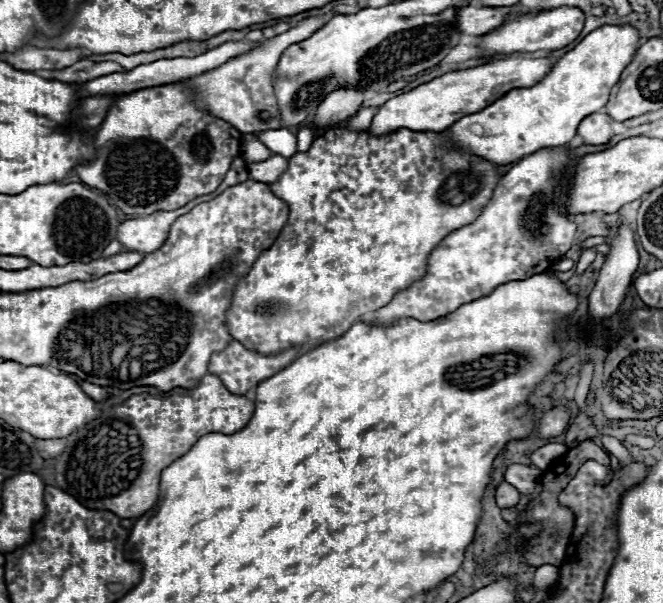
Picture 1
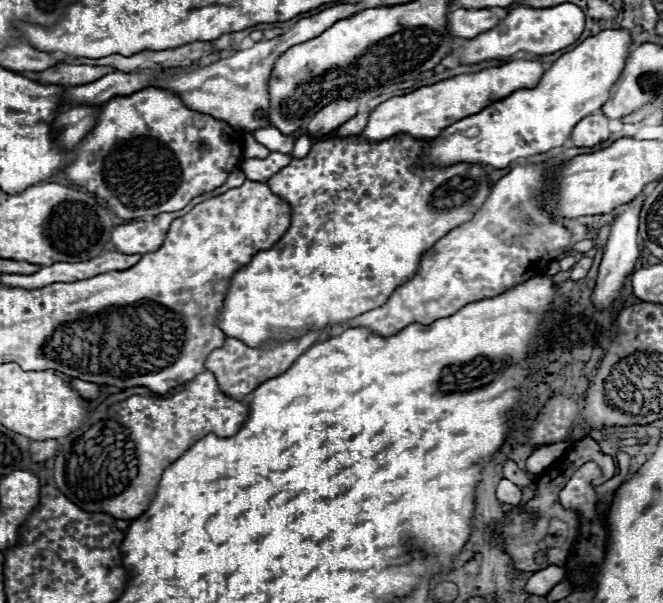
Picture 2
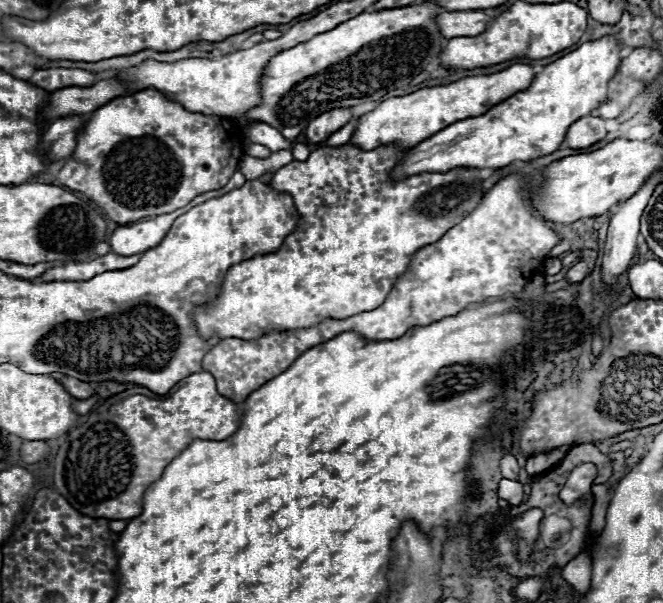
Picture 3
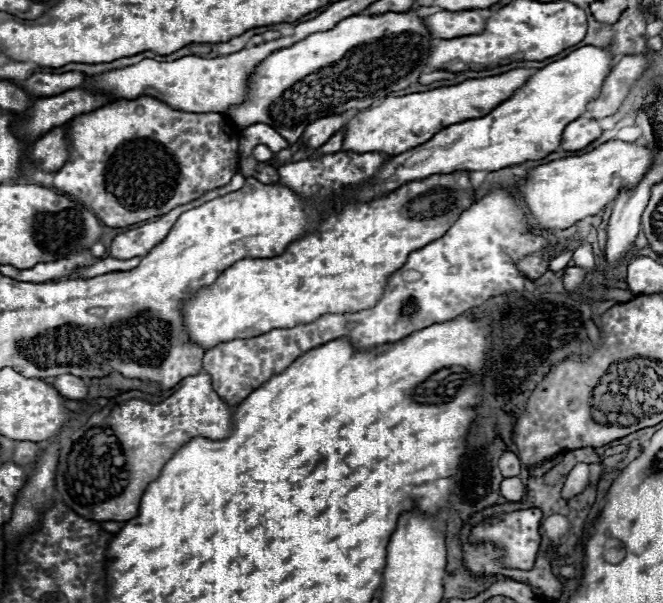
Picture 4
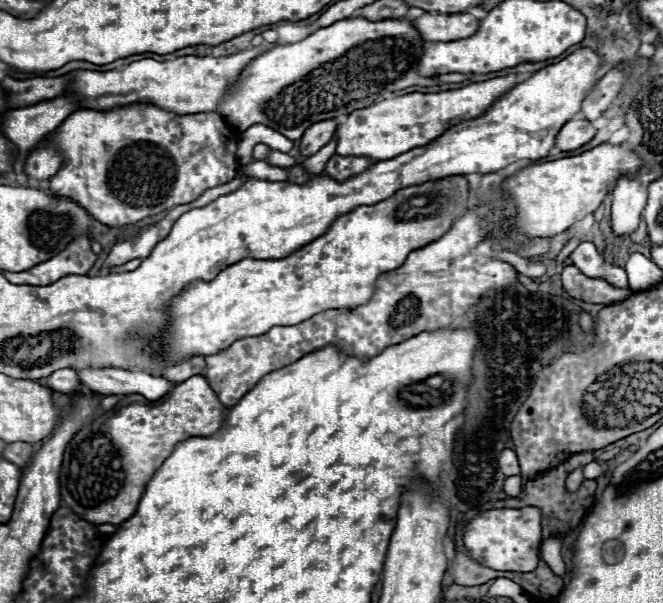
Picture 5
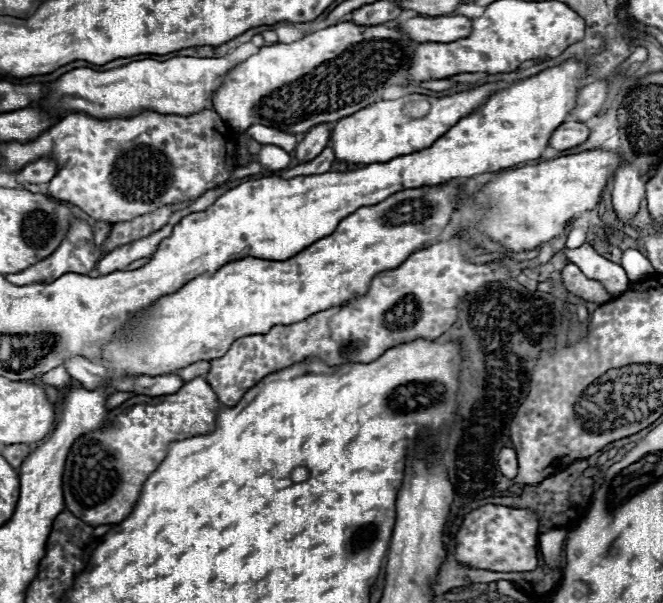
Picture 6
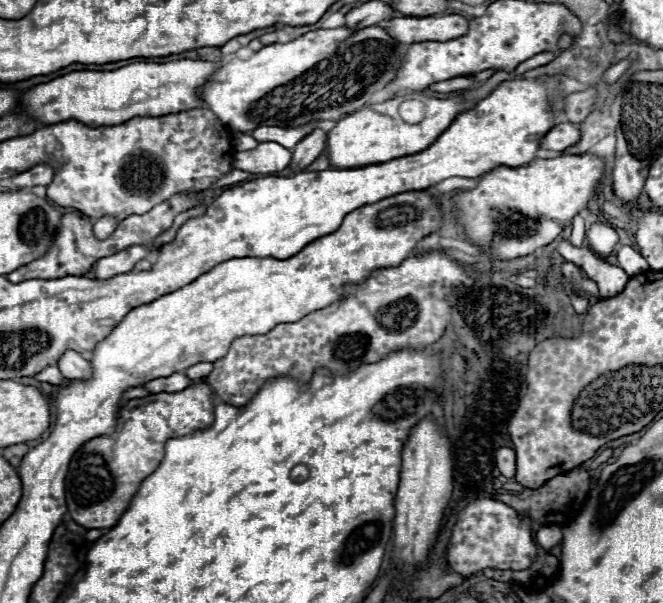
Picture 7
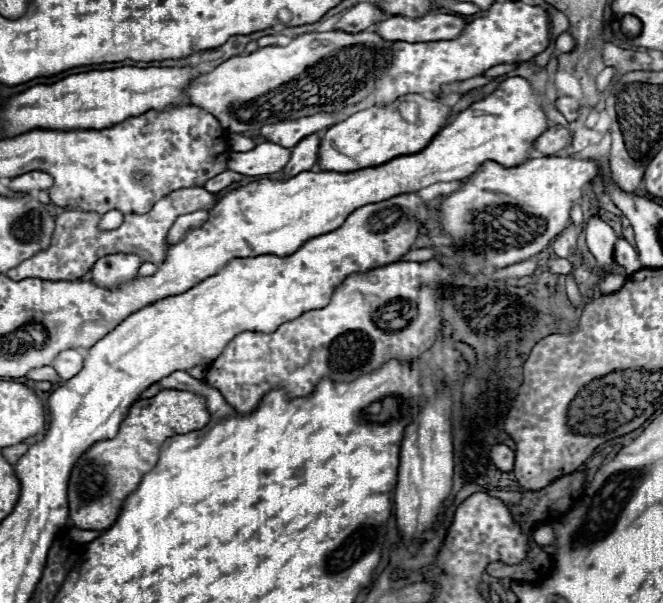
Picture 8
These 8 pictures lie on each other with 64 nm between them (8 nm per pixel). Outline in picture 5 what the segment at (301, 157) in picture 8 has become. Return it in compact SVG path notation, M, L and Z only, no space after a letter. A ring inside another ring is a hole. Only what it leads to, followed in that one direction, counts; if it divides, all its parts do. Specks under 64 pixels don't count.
M322 120L320 124L312 124L312 128L308 128L308 132L304 132L300 140L300 156L308 158L316 154L322 146L326 146L334 138L336 124L338 120Z

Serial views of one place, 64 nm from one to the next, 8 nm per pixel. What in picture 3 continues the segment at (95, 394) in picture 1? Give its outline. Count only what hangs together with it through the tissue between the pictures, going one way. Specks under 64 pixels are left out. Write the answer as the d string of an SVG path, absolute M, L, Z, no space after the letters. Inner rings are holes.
M64 376L64 378L60 380L60 384L62 384L64 390L66 390L72 398L76 398L76 400L84 400L84 398L90 398L90 396L94 394L94 390L90 388L88 382L82 382L82 380L72 378L72 376Z

